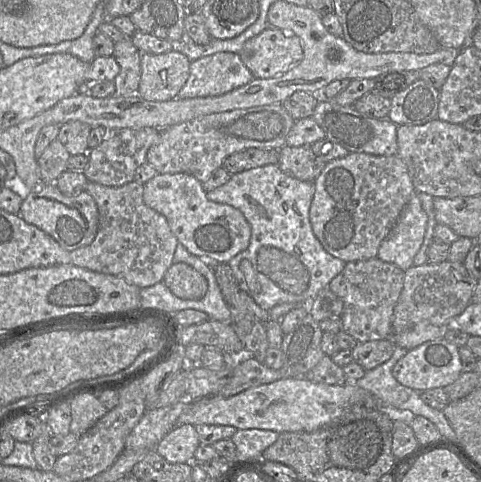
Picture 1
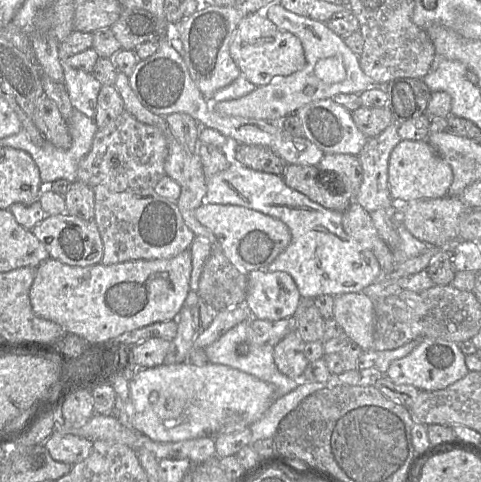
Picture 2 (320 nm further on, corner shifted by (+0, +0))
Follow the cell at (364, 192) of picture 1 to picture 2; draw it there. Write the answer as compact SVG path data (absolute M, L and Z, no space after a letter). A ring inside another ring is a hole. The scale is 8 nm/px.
M393 122L381 134L369 138L357 156L363 169L363 180L354 202L368 213L394 205L388 186L388 170L390 155L402 140L398 127Z

